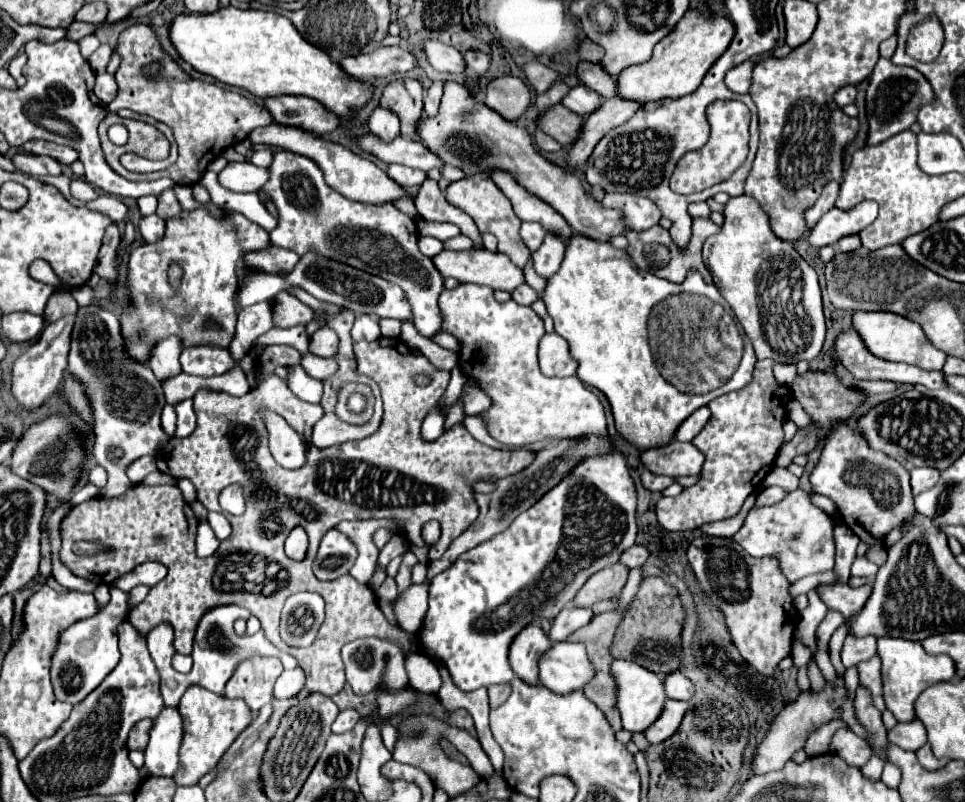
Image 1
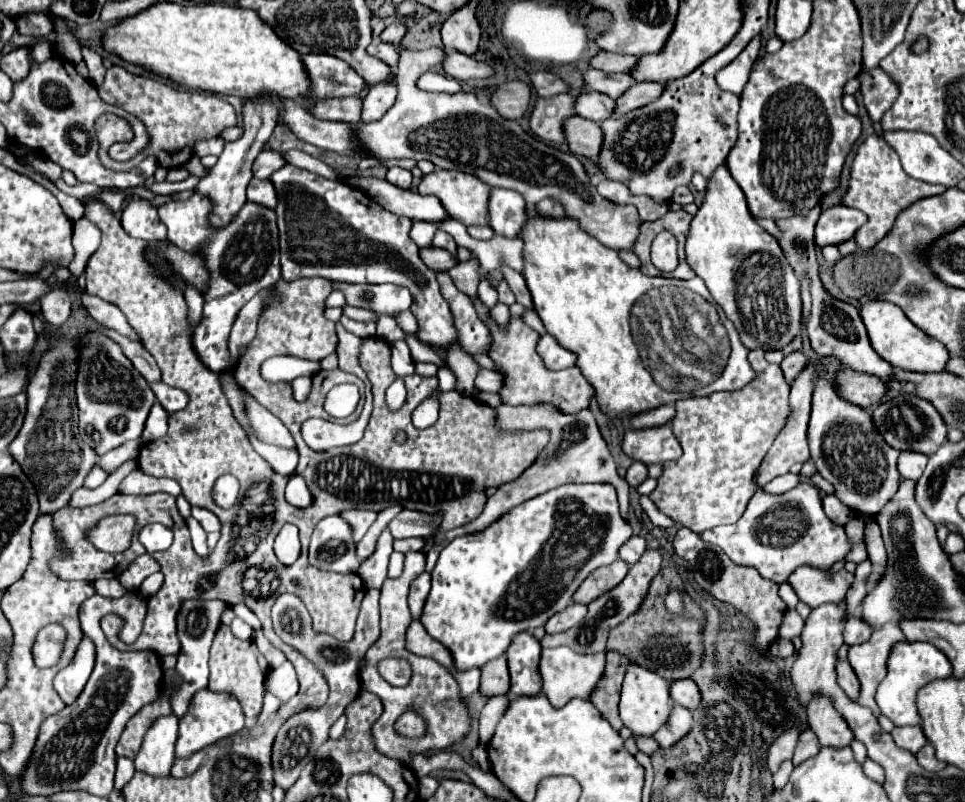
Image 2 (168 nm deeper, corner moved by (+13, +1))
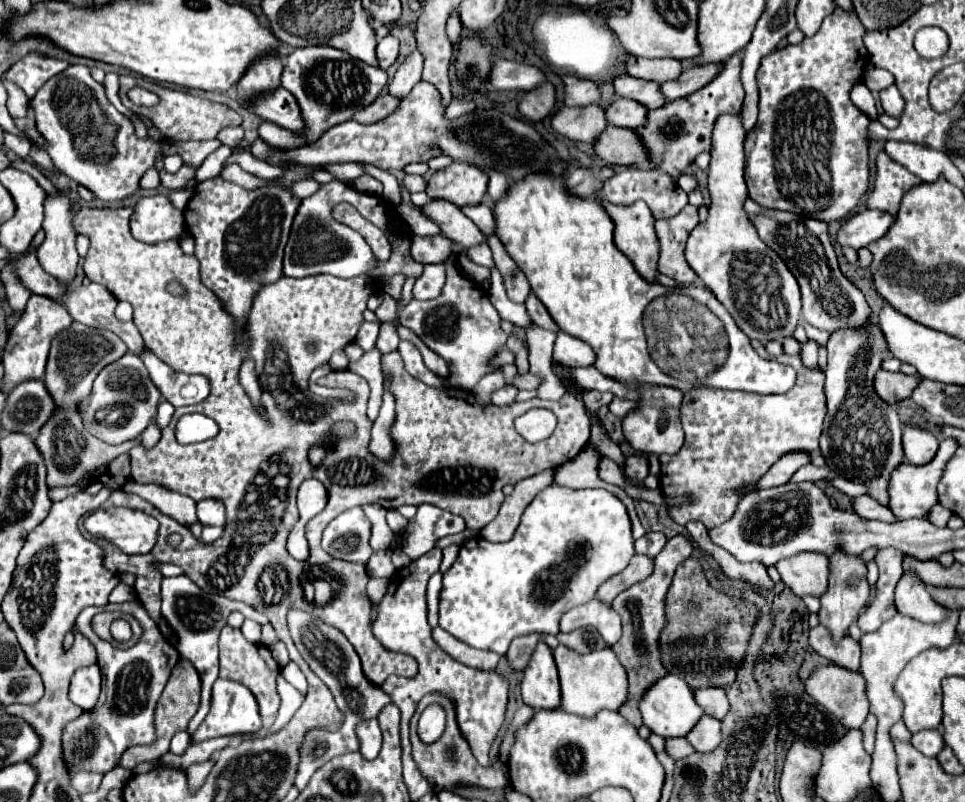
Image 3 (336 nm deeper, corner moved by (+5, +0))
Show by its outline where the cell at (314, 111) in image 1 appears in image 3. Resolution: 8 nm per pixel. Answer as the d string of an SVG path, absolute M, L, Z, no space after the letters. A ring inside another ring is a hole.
M381 94L371 106L363 108L359 114L355 114L355 120L361 124L375 124L385 120L389 114L393 114L399 108L401 98L391 96L391 94Z

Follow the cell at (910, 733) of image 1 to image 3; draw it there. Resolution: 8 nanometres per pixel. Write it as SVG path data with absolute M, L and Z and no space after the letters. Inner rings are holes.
M925 730L925 732L917 732L917 734L913 734L911 744L913 744L921 754L931 756L931 758L933 758L933 756L937 756L937 754L943 750L943 746L945 746L943 736L941 736L941 732L939 732L939 730Z

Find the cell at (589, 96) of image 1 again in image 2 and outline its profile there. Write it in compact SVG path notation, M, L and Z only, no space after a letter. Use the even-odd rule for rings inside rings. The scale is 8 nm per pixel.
M593 89L581 91L575 97L575 113L579 117L591 119L591 121L603 121L611 117L611 109L615 109L615 101Z

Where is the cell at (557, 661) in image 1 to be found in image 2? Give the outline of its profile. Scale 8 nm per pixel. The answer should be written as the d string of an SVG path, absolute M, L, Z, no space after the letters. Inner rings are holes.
M569 647L543 649L541 663L539 663L539 671L543 677L543 693L555 707L563 707L573 697L589 699L591 689L595 687L595 681L599 681L601 673L603 673L603 665L605 665L605 653L581 655Z

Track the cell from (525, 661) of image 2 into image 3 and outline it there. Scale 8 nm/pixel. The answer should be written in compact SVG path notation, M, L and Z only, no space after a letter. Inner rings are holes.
M539 642L521 680L521 696L533 710L557 710L561 708L561 690L553 650Z

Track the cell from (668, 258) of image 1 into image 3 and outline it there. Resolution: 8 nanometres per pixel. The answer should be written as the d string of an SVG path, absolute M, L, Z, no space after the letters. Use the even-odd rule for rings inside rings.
M685 206L683 212L679 212L673 218L657 220L655 232L661 242L661 258L659 258L659 272L667 274L683 284L697 282L697 274L691 270L683 256L685 242L691 234L691 230L699 224L697 218L697 206Z

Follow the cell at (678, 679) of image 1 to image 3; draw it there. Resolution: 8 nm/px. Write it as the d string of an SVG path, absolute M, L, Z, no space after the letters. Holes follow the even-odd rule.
M703 688L703 690L695 690L695 700L699 702L699 706L703 706L705 714L713 716L713 718L725 718L727 712L731 710L731 704L727 700L727 694L723 688Z

